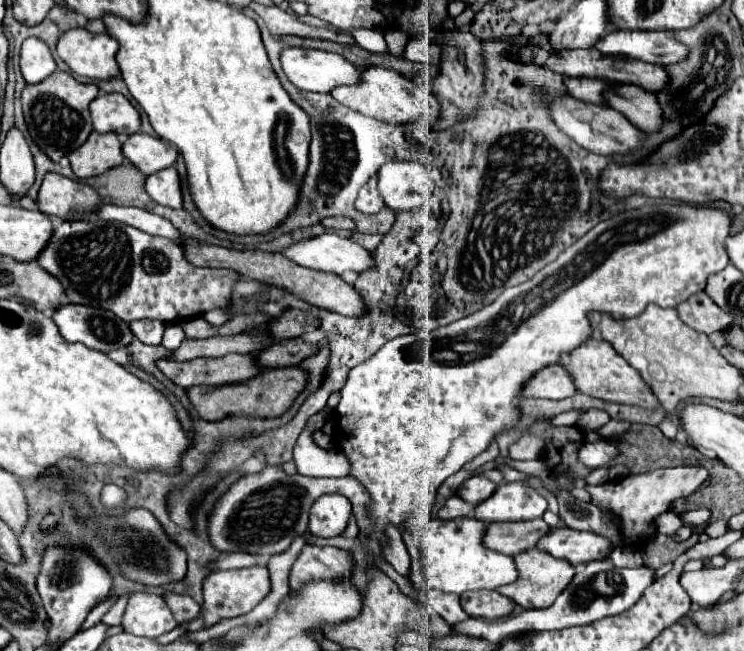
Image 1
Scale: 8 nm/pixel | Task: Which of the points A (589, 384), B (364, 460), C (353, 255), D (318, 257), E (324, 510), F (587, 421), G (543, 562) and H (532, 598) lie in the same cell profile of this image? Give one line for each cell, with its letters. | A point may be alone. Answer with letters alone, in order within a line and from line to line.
A
B
C D
E
F
G H

